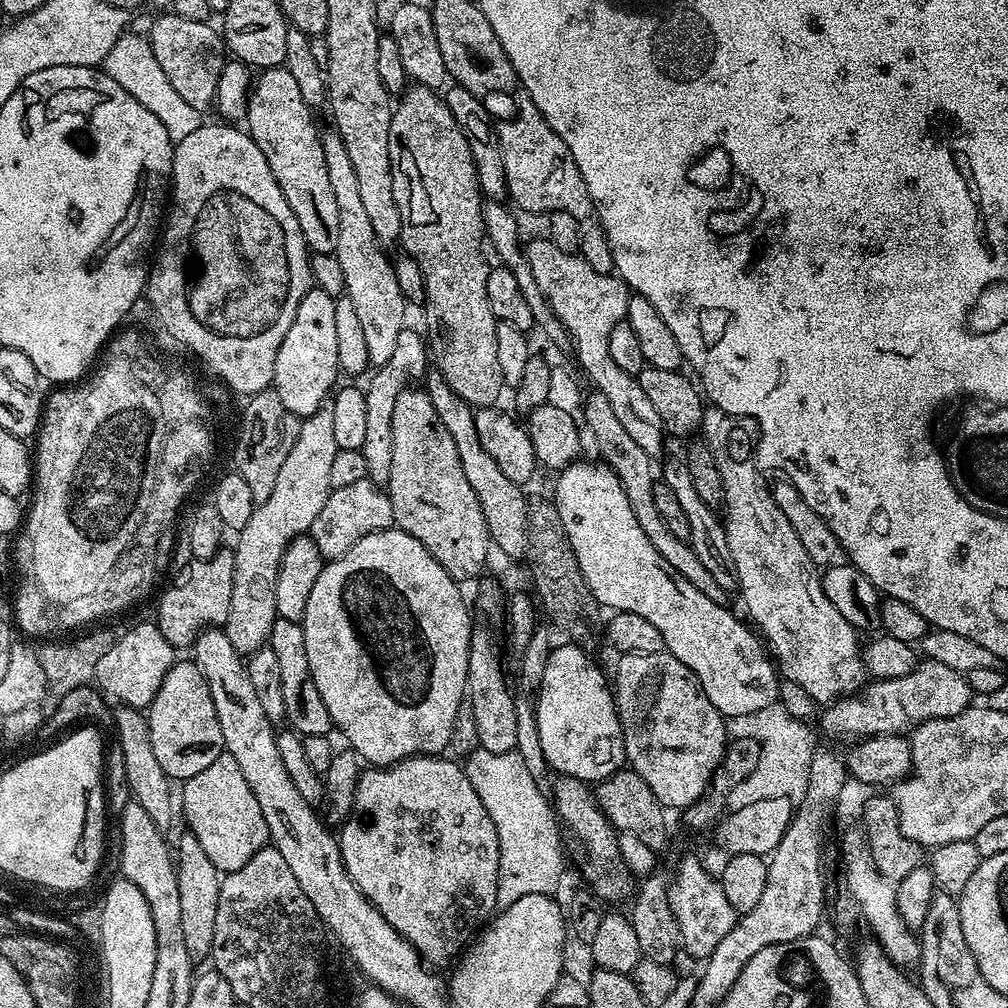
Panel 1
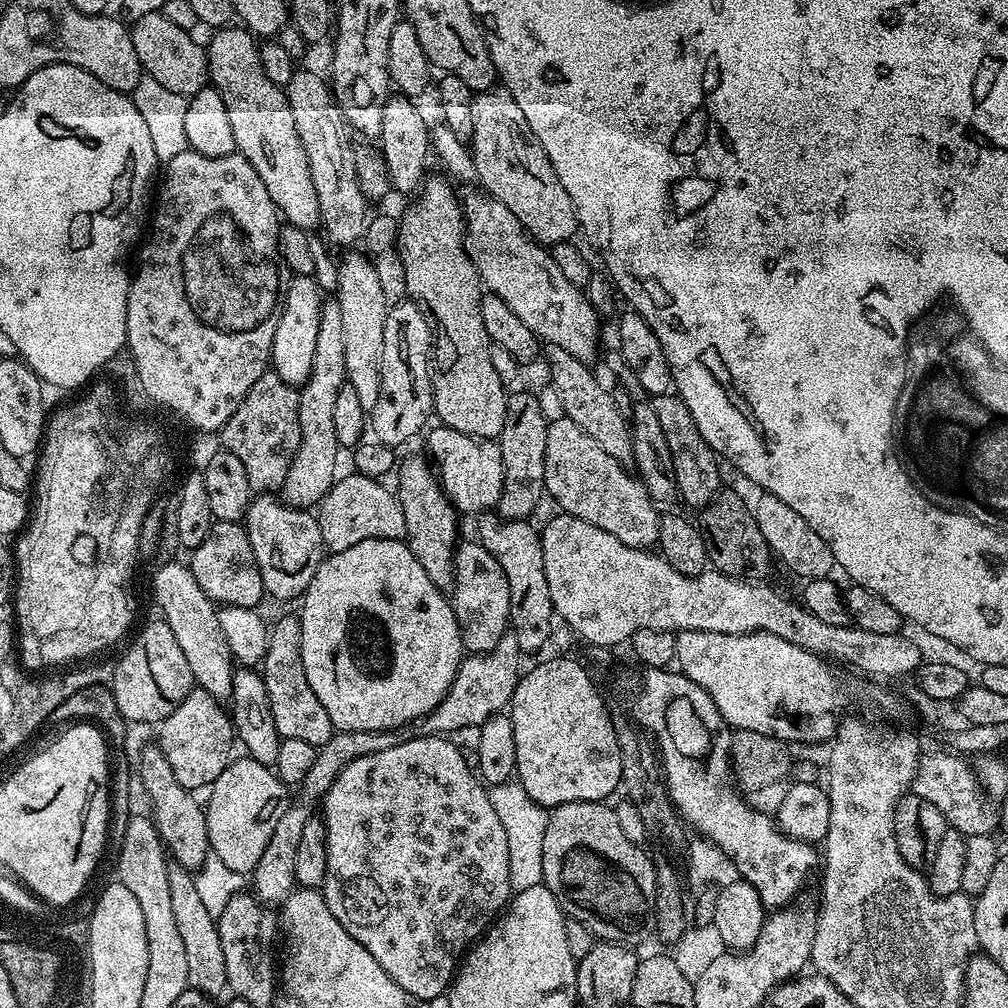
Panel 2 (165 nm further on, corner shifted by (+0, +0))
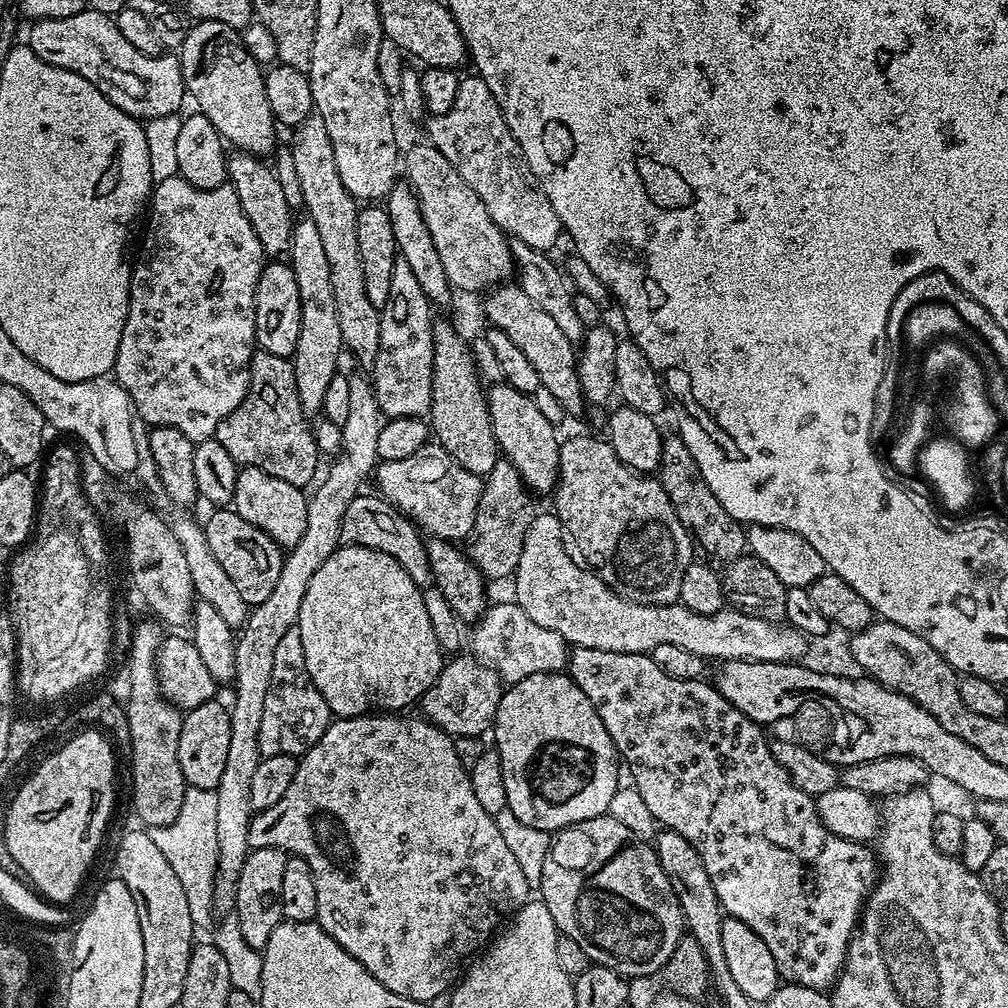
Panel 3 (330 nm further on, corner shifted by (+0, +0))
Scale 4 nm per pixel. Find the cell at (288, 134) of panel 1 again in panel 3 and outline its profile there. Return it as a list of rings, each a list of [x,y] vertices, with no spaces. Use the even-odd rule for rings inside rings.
[[[226,22],[193,23],[178,50],[178,59],[187,95],[196,96],[199,115],[210,118],[233,149],[264,158],[277,147],[278,125],[270,110],[270,98],[266,98],[265,69],[247,52],[237,29]]]

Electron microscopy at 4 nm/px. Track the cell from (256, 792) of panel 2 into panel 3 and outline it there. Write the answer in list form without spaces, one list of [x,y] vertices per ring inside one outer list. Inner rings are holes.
[[[365,714],[333,719],[320,741],[299,757],[294,782],[290,782],[286,794],[282,794],[274,806],[253,815],[248,828],[248,847],[281,848],[283,852],[304,859],[312,871],[318,898],[315,923],[326,930],[326,934],[330,934],[330,938],[334,938],[334,942],[349,952],[371,976],[378,978],[386,990],[402,998],[430,1002],[438,998],[438,994],[448,992],[461,979],[464,960],[471,961],[493,939],[497,929],[528,903],[530,885],[526,874],[522,874],[522,866],[518,866],[518,858],[514,858],[510,846],[506,846],[506,841],[502,839],[496,818],[486,814],[478,803],[474,786],[470,786],[469,769],[458,762],[455,739],[435,728],[427,718],[404,715],[408,714]]]

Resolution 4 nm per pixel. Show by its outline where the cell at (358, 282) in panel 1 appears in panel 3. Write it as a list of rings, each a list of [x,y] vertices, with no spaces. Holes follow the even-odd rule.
[[[367,375],[348,376],[350,382],[350,411],[343,424],[343,452],[335,457],[332,469],[323,473],[319,481],[320,489],[311,493],[306,510],[306,534],[285,555],[282,574],[266,602],[255,605],[248,613],[248,621],[242,626],[236,642],[236,678],[234,689],[236,697],[230,703],[230,750],[226,754],[226,767],[222,769],[222,782],[214,789],[218,794],[218,848],[220,867],[215,907],[231,913],[236,907],[236,883],[242,870],[242,862],[250,851],[248,847],[248,828],[254,815],[250,806],[250,784],[254,770],[261,762],[258,746],[258,726],[262,726],[262,706],[266,706],[266,690],[270,690],[270,674],[274,674],[274,650],[286,630],[297,627],[300,618],[302,598],[306,598],[306,586],[310,578],[318,574],[322,562],[330,558],[341,547],[342,518],[346,518],[346,506],[361,495],[364,479],[373,475],[378,464],[378,434],[386,419],[384,411],[378,406],[376,391]]]

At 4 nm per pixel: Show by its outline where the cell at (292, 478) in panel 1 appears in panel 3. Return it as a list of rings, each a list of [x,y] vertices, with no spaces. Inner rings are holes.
[[[307,218],[297,219],[292,226],[292,246],[288,260],[298,282],[298,298],[302,298],[302,331],[298,346],[291,356],[294,382],[298,386],[298,402],[309,418],[319,417],[324,411],[326,386],[338,375],[340,352],[345,351],[342,326],[338,326],[338,310],[334,306],[334,290],[330,287],[330,265],[322,247],[318,226]]]

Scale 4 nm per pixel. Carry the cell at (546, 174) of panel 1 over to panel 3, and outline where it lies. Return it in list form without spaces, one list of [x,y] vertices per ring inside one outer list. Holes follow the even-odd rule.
[[[469,74],[468,77],[465,75],[458,86],[458,98],[454,98],[454,106],[450,106],[446,114],[431,117],[427,122],[427,143],[437,148],[442,158],[446,158],[450,166],[458,170],[466,186],[470,186],[470,190],[474,190],[474,194],[482,198],[486,210],[490,210],[490,218],[494,218],[496,225],[512,240],[521,240],[526,242],[526,246],[541,250],[551,249],[551,244],[562,236],[560,219],[554,212],[554,206],[550,206],[550,198],[546,198],[536,181],[536,176],[530,170],[514,134],[510,134],[510,126],[506,126],[506,118],[494,94],[490,94],[490,86],[486,86],[484,79],[475,74]]]

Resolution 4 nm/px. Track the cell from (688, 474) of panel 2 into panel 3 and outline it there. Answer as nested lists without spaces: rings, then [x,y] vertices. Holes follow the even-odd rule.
[[[678,434],[664,436],[658,479],[662,490],[666,490],[670,498],[670,506],[674,506],[674,514],[678,514],[678,519],[682,521],[682,526],[686,526],[699,551],[701,548],[721,562],[736,560],[739,556],[745,555],[745,525],[730,518],[730,514],[726,514],[726,509],[722,507],[722,502],[714,498],[714,490],[706,486],[706,478],[702,478],[702,470],[698,462],[694,462],[694,454],[690,454],[686,442]]]

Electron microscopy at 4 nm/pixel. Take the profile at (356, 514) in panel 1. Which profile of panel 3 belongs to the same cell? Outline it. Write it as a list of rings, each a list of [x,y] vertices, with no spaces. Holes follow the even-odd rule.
[[[361,494],[354,498],[354,502],[350,502],[350,506],[346,506],[340,539],[344,544],[357,544],[373,548],[382,554],[390,554],[390,558],[397,560],[416,584],[428,586],[433,583],[431,562],[428,560],[426,540],[421,529],[379,494]]]

